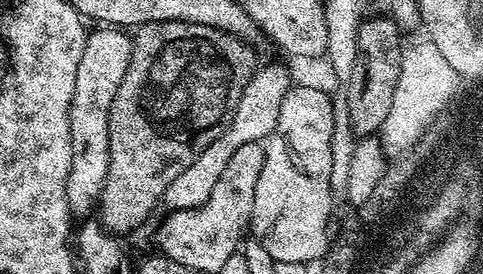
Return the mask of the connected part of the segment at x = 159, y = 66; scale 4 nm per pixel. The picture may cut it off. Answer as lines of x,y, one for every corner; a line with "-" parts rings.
148,22
145,26
135,27
134,33
131,35
132,55
130,56
130,68
126,68
126,76
122,76
122,84
118,84
118,92
114,96
114,104
110,104
110,116
108,117
108,131
110,132
110,164
106,172
106,180
104,187
100,193
98,203
99,221
107,230
111,230
117,236
125,236
131,230
136,230
148,218
148,213
155,206
161,205
161,198
166,188
190,164
201,156
202,150
213,144
218,136
222,135
223,130
231,122
235,109
238,108
239,98
243,94
243,90
247,86
247,82
251,80
254,71
257,69
256,54
249,43
242,41
240,38
230,36
221,30
210,28
206,24
194,24
193,22

